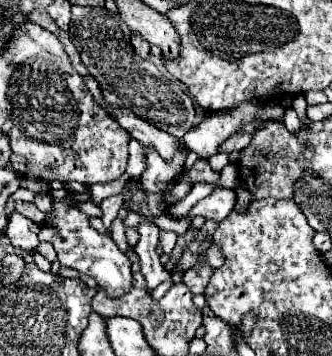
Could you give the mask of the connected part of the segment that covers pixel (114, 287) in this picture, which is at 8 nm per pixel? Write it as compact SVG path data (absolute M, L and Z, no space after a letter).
M71 198L53 200L51 214L45 214L45 226L53 226L57 232L51 240L53 248L59 254L61 266L73 268L81 274L93 276L101 288L107 290L109 296L123 296L131 288L131 262L127 256L117 248L117 244L107 234L99 234L85 212L81 212Z

